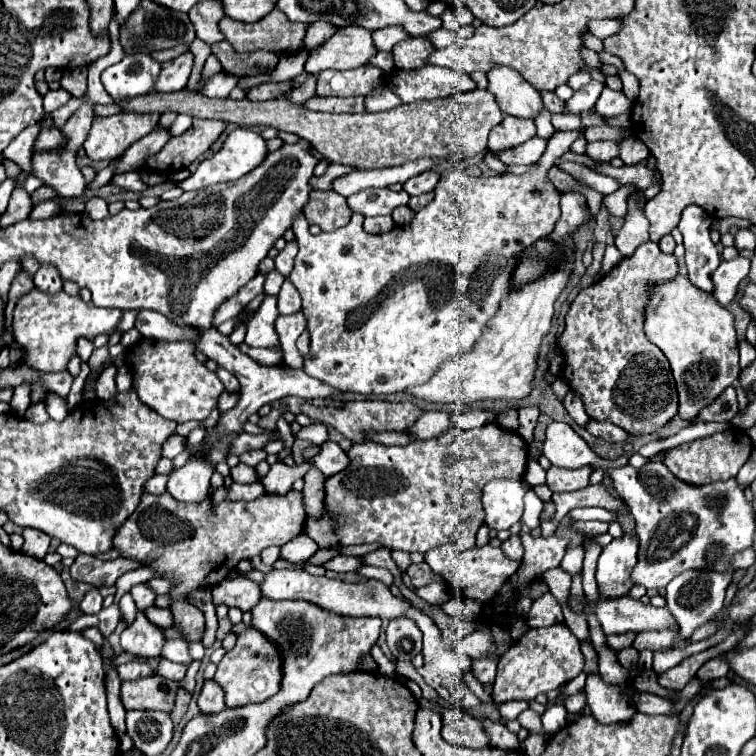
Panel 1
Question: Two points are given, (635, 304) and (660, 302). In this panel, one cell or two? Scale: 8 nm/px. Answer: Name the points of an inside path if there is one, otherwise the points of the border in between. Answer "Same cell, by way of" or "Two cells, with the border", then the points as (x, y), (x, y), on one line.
Two cells, with the border (665, 357), (663, 351), (659, 350), (645, 334), (646, 309), (649, 297), (655, 286), (671, 281), (675, 276), (680, 275)

